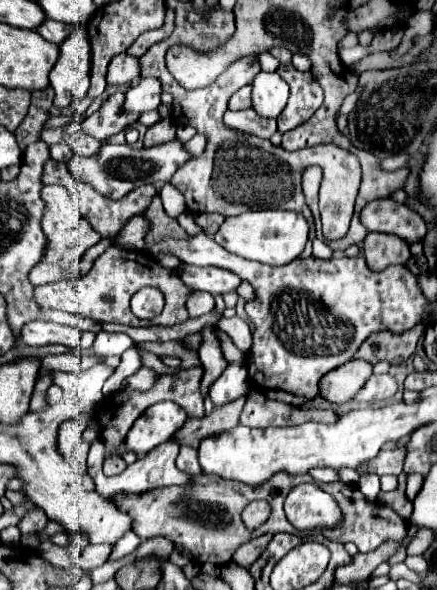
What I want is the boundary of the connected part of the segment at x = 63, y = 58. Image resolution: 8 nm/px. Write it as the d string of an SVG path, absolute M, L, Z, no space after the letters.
M76 25L70 37L60 45L60 57L50 73L50 85L56 91L58 107L72 105L72 89L90 73L90 38L86 26Z

